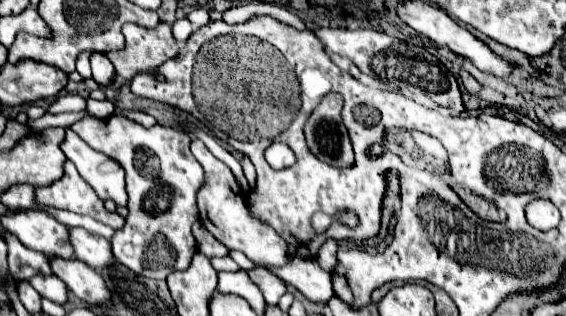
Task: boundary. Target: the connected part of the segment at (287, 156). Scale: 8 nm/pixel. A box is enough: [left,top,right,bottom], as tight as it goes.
[265,144,295,170]

